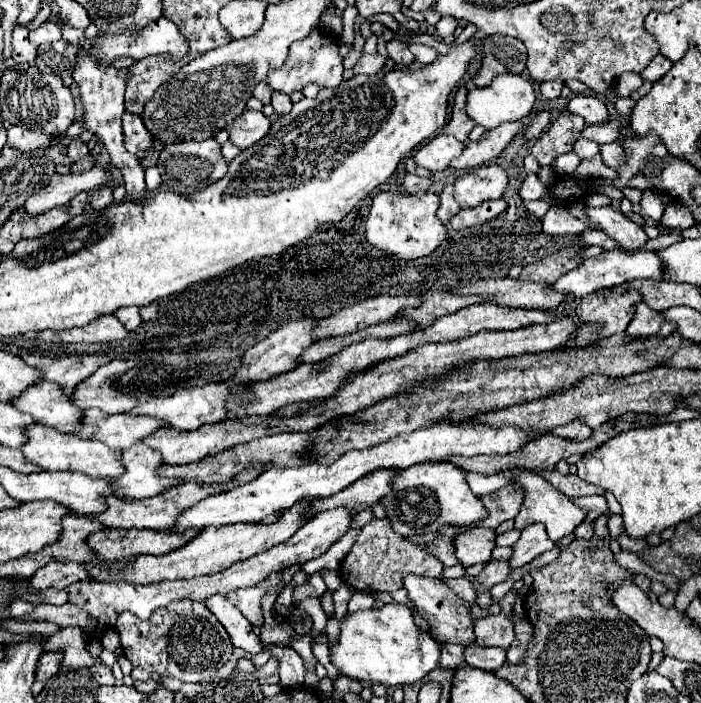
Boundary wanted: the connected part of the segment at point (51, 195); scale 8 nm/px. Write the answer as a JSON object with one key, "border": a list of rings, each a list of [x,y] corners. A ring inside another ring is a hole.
{"border":[[[93,166],[91,170],[81,174],[67,174],[67,176],[55,174],[53,180],[39,194],[29,196],[29,200],[23,204],[23,210],[37,216],[55,206],[67,204],[79,192],[91,192],[103,184],[111,186],[113,180],[115,176],[111,174],[111,170],[103,166]]]}

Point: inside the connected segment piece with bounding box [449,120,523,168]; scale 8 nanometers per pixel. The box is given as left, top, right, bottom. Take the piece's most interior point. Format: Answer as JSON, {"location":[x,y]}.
{"location":[492,143]}

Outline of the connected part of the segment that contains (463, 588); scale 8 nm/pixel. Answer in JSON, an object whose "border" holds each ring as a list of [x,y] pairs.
{"border":[[[461,576],[461,578],[453,578],[453,580],[445,580],[449,588],[453,588],[453,592],[463,598],[465,602],[469,602],[473,606],[477,594],[475,594],[475,588],[473,588],[473,582],[467,578],[467,576]]]}

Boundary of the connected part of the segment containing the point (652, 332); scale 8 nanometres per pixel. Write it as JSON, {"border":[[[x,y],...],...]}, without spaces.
{"border":[[[637,304],[637,308],[633,308],[635,316],[629,324],[629,328],[625,330],[625,334],[629,338],[649,338],[649,336],[667,336],[671,332],[675,332],[675,326],[665,322],[661,318],[659,312],[653,312],[647,304]]]}

